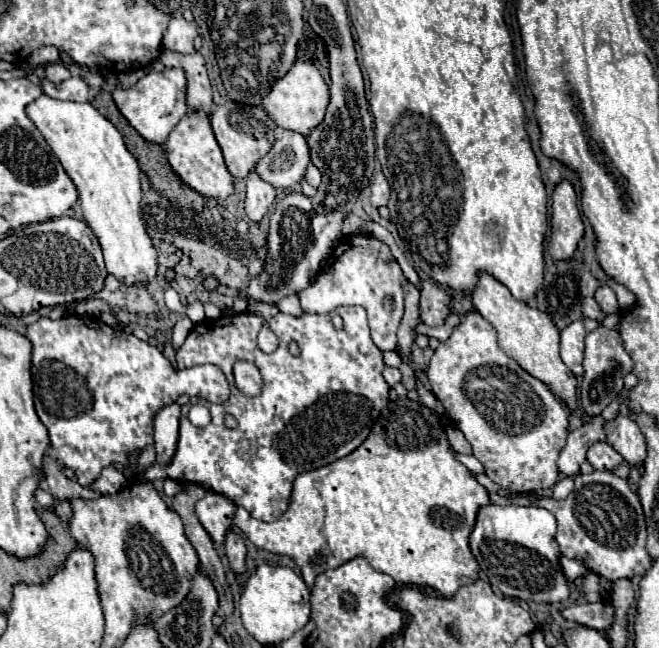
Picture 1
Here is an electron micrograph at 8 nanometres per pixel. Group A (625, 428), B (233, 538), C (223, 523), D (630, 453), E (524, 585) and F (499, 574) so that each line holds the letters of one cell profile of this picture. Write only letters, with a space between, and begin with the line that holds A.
A D
B
C
E F

